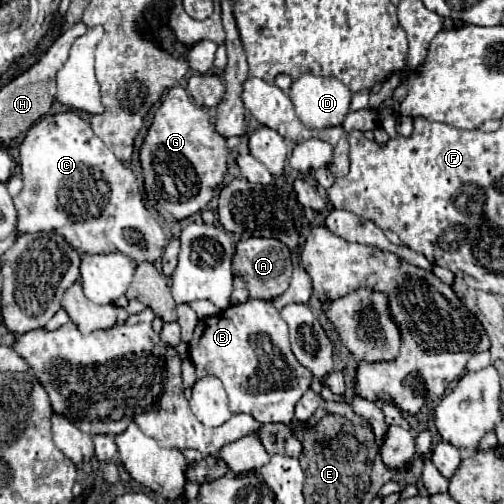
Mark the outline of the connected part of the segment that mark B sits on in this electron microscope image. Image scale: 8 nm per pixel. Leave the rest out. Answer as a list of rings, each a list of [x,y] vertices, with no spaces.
[[[248,299],[246,303],[228,307],[222,315],[214,315],[214,317],[210,317],[208,321],[202,319],[202,321],[196,325],[194,337],[192,337],[192,341],[190,341],[190,359],[192,359],[194,365],[196,365],[198,377],[216,375],[216,377],[224,383],[224,389],[228,391],[228,401],[230,401],[230,411],[232,411],[232,413],[248,413],[248,415],[252,415],[254,419],[258,419],[260,423],[286,423],[286,425],[288,425],[288,423],[294,419],[294,407],[296,407],[296,403],[300,401],[300,397],[304,395],[304,391],[310,387],[310,381],[312,381],[312,373],[310,373],[304,365],[298,363],[298,359],[294,357],[294,353],[292,353],[292,349],[290,349],[288,325],[282,321],[278,309],[274,309],[270,303],[266,303],[266,301],[262,301],[262,299]]]

